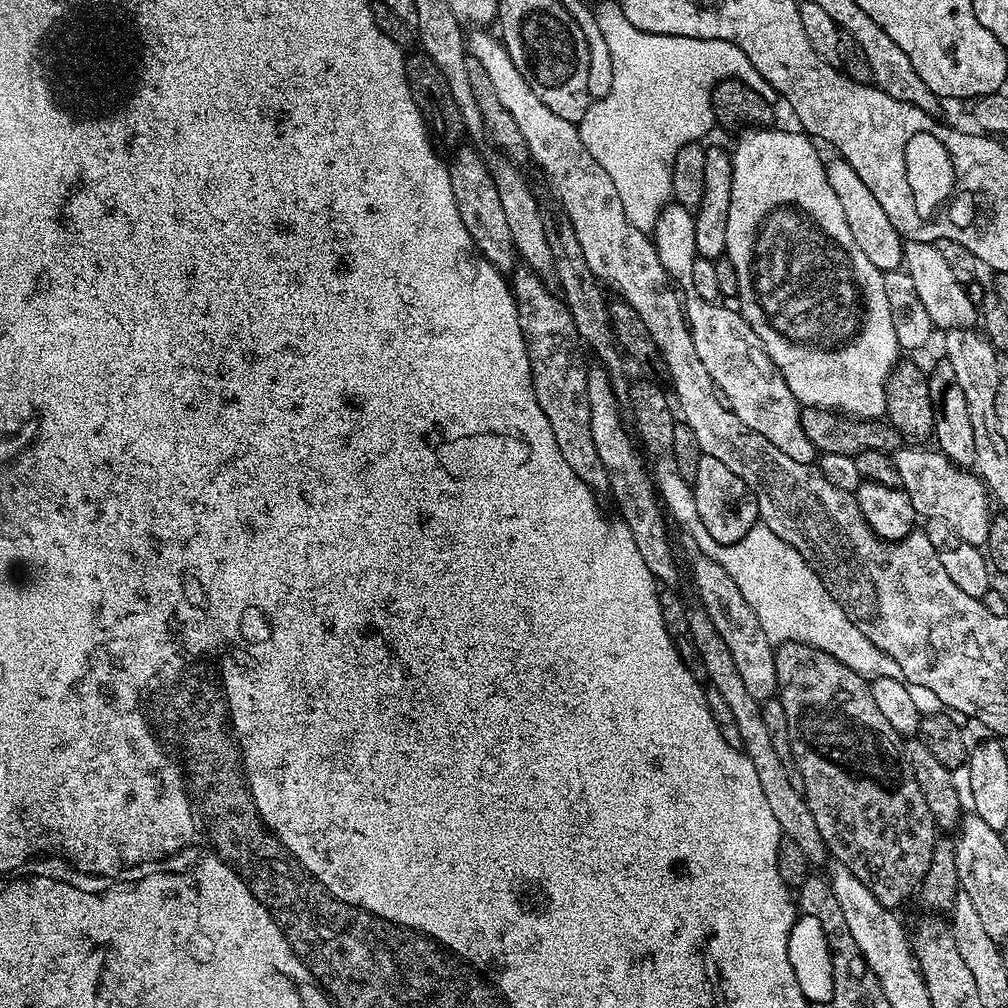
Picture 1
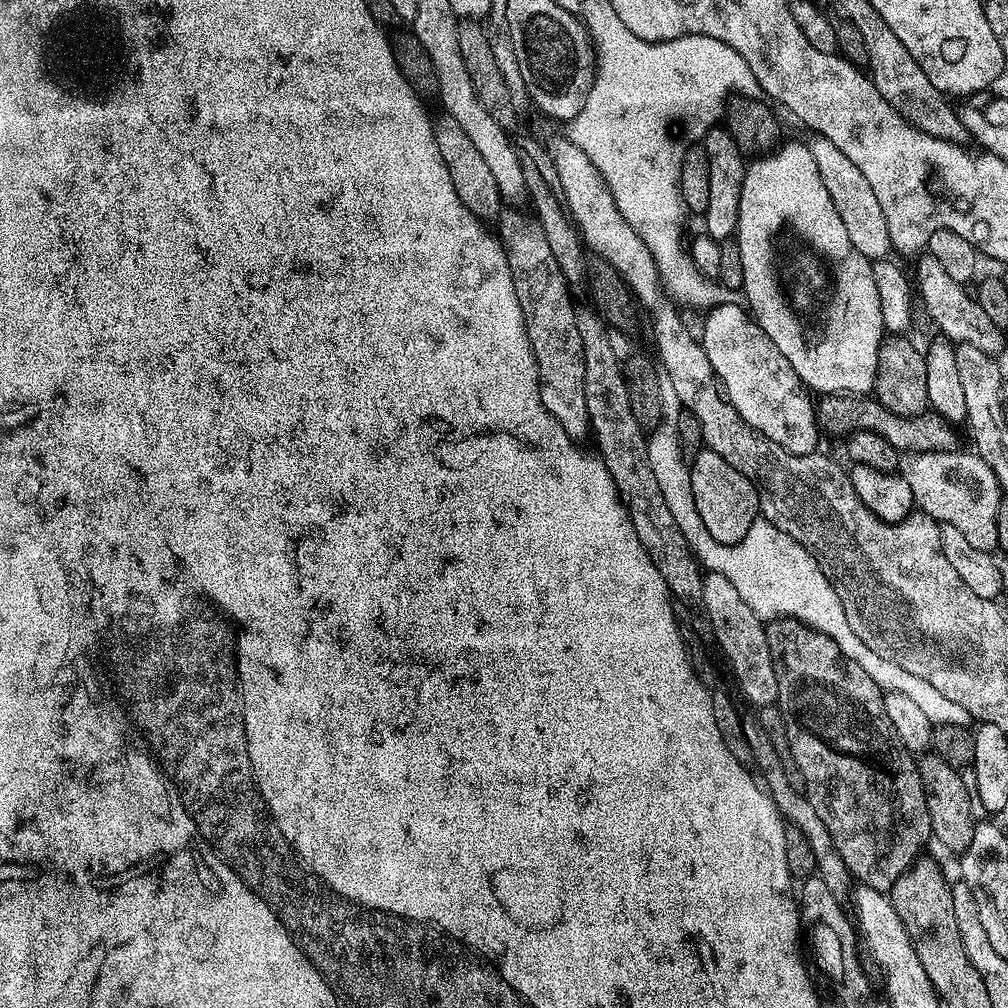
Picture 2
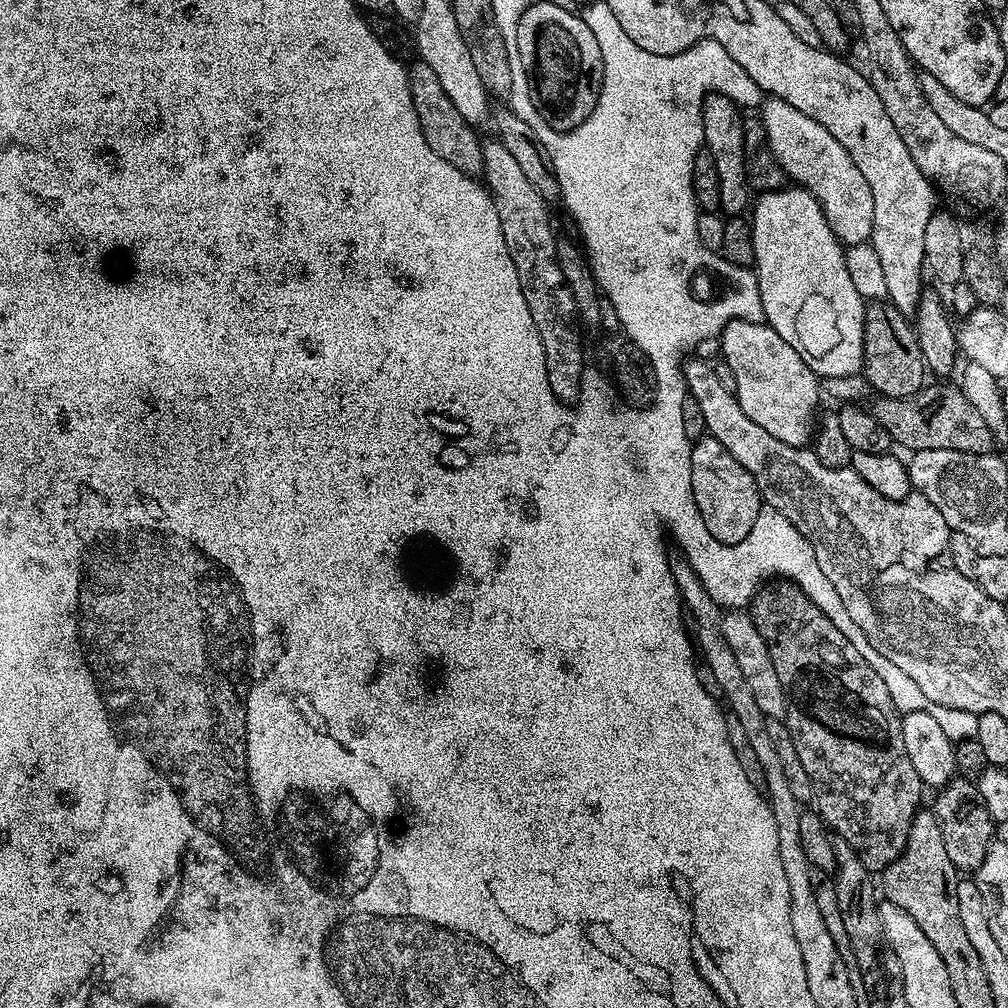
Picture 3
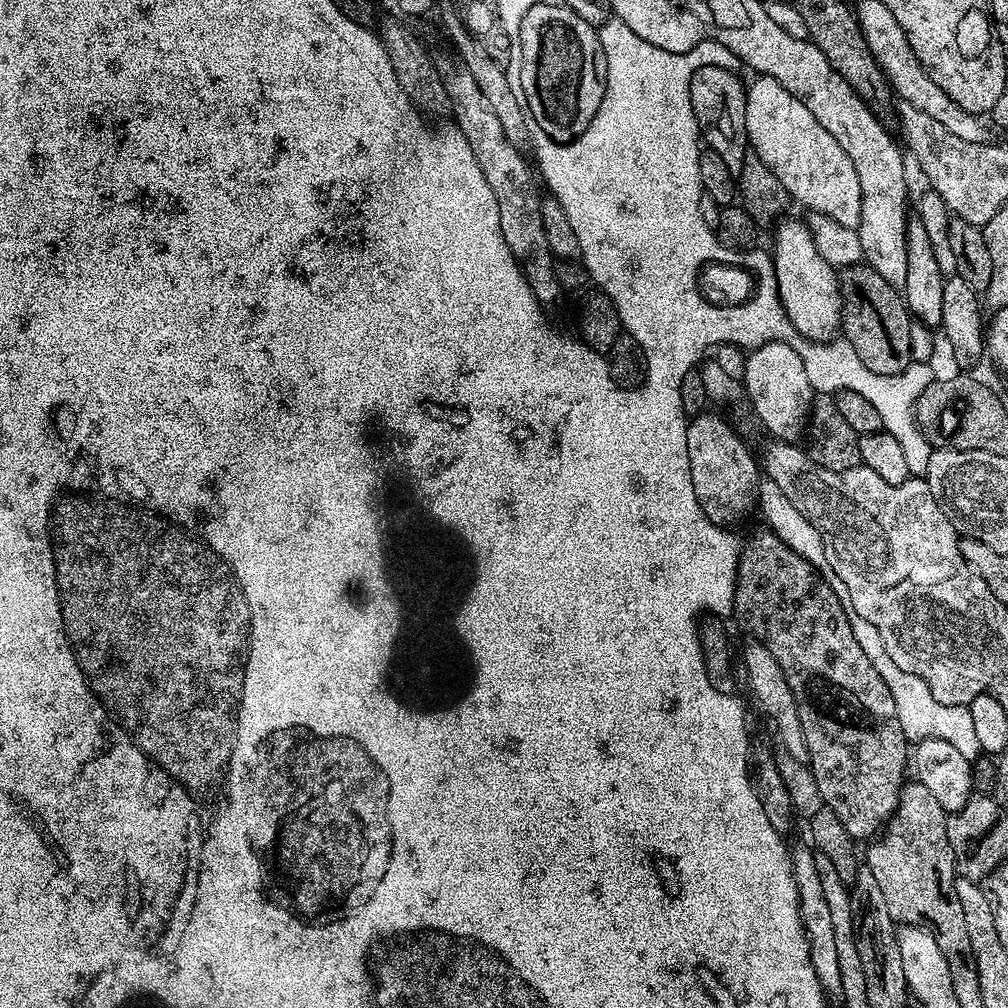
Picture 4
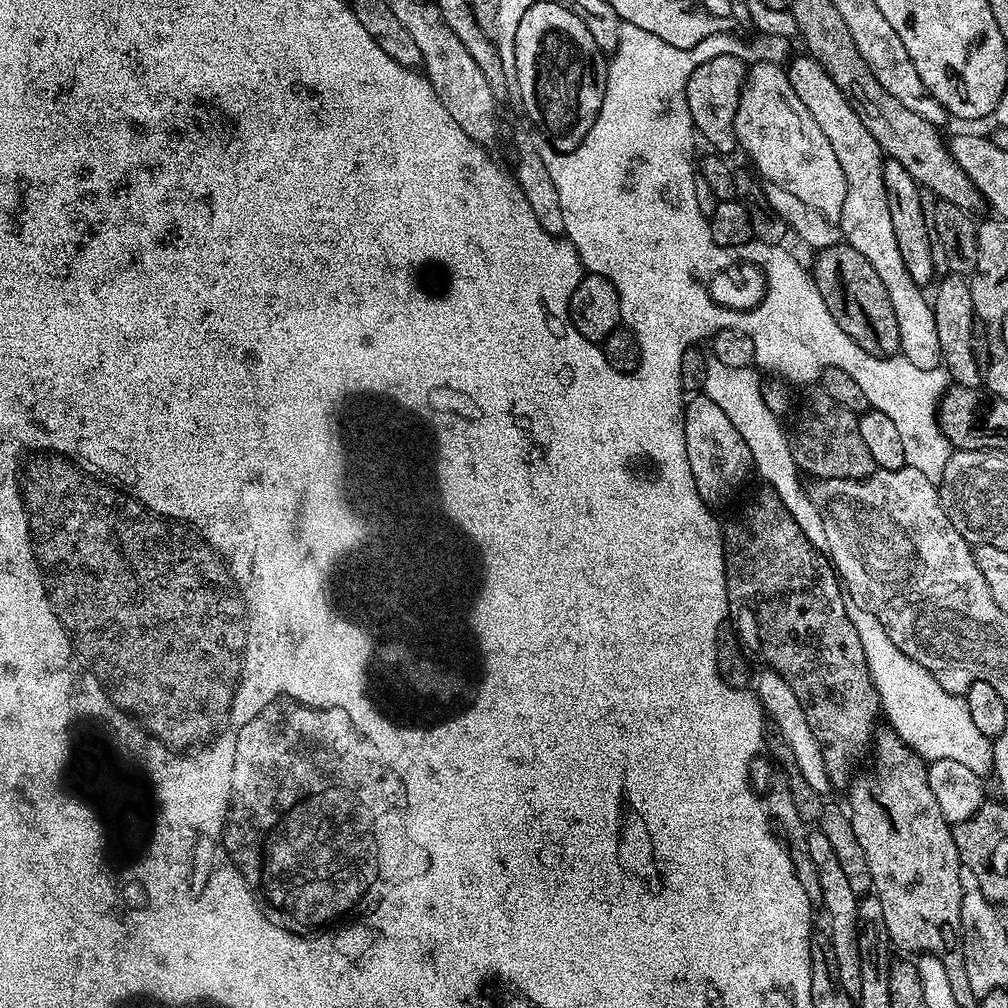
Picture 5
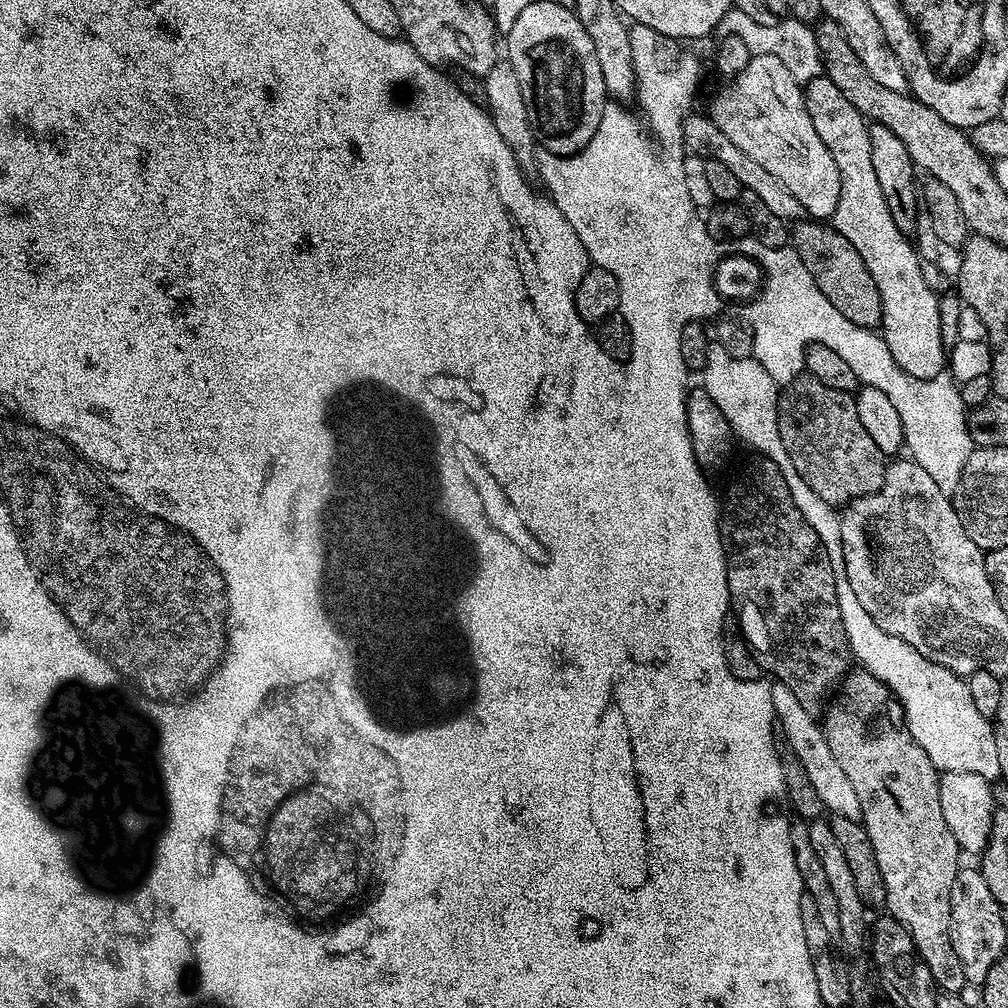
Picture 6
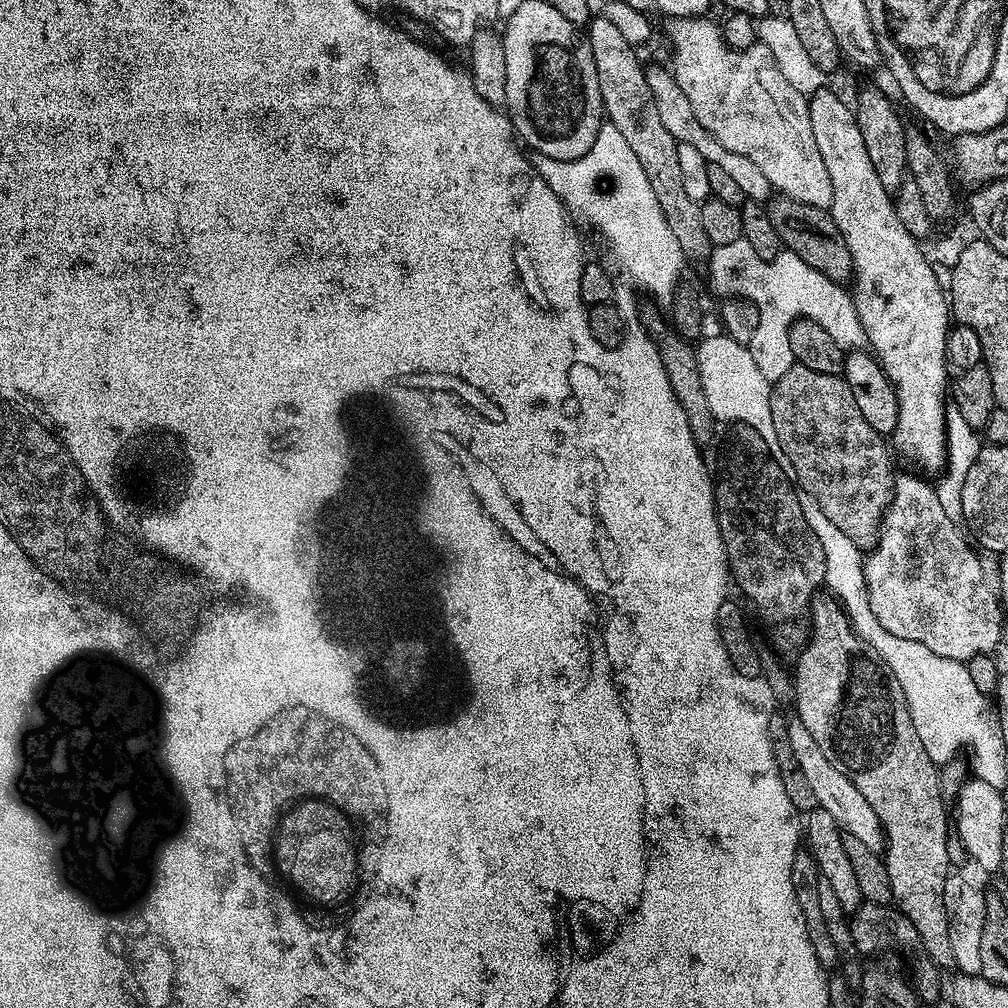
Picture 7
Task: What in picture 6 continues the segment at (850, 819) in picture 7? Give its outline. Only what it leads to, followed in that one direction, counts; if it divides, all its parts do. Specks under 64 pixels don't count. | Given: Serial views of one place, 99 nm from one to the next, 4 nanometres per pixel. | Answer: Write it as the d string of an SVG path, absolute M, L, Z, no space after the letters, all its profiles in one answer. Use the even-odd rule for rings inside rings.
M776 682L772 684L772 701L774 702L774 714L776 724L782 731L782 738L790 746L790 750L802 762L802 770L806 770L806 778L810 778L810 783L814 785L814 790L818 798L822 798L825 809L832 816L842 818L854 818L860 820L860 807L858 806L858 794L854 794L854 785L850 783L850 778L846 778L842 766L834 759L834 754L830 750L830 742L826 742L824 729L818 723L817 717L811 716L798 702L798 697L794 695L794 690L790 686Z

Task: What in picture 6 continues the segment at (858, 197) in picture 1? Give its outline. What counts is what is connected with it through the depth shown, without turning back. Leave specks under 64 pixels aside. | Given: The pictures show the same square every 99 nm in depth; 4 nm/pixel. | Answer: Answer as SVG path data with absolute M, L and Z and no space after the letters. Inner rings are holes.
M753 55L752 60L746 66L746 70L742 70L734 77L716 97L712 100L712 109L710 115L712 121L718 126L718 130L722 130L722 134L726 134L726 138L730 138L730 142L734 142L734 146L738 146L738 150L743 150L745 154L750 154L750 158L754 158L754 162L770 170L770 174L774 174L774 178L778 178L782 182L782 186L786 186L786 190L790 190L790 194L794 194L794 198L798 198L798 202L802 202L805 213L811 219L817 222L831 221L833 214L836 213L838 206L838 198L840 197L840 175L838 174L838 166L834 166L834 158L830 158L830 150L826 150L826 145L822 143L822 138L818 138L818 130L814 130L814 122L810 122L810 114L804 105L804 93L802 85L794 80L789 70L778 60L772 56Z

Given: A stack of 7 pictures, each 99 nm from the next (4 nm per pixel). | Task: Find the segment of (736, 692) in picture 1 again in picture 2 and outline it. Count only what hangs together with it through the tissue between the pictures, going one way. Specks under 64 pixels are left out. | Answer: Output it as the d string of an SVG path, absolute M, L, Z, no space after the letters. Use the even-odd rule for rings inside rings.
M745 727L745 736L750 744L750 750L753 751L755 767L760 768L759 775L762 777L763 787L776 803L776 809L791 827L802 830L802 834L806 834L806 842L810 842L810 850L814 850L816 859L815 875L822 882L826 882L826 886L837 898L844 898L848 887L850 887L850 892L854 884L852 872L846 866L840 851L837 850L830 830L826 830L826 822L822 822L822 818L818 818L818 810L814 810L814 806L810 806L808 797L804 795L803 791L797 790L786 778L786 770L782 770L782 762L778 762L778 754L774 754L773 743L764 736L759 727ZM762 775L764 775L764 780Z

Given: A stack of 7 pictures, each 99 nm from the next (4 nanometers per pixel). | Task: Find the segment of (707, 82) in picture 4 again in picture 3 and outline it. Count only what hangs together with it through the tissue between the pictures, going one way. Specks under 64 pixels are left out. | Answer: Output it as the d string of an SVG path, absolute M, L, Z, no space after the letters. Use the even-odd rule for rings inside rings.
M708 94L704 97L703 147L712 155L714 167L718 169L719 211L728 218L741 215L750 204L748 176L744 173L744 120L736 108L739 108L737 101L726 94Z

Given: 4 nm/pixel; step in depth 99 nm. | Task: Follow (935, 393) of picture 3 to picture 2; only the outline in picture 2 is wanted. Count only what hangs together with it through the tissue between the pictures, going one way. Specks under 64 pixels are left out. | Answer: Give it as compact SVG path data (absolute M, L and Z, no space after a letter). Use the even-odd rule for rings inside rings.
M830 392L821 395L815 401L816 423L821 433L832 436L847 437L850 432L858 430L874 430L874 434L882 434L882 438L886 438L890 442L890 446L894 446L900 453L906 452L954 452L957 451L956 444L957 429L937 412L925 410L919 412L917 416L899 416L890 410L886 410L886 406L882 406L882 402L873 398L868 394L849 394L847 392Z

